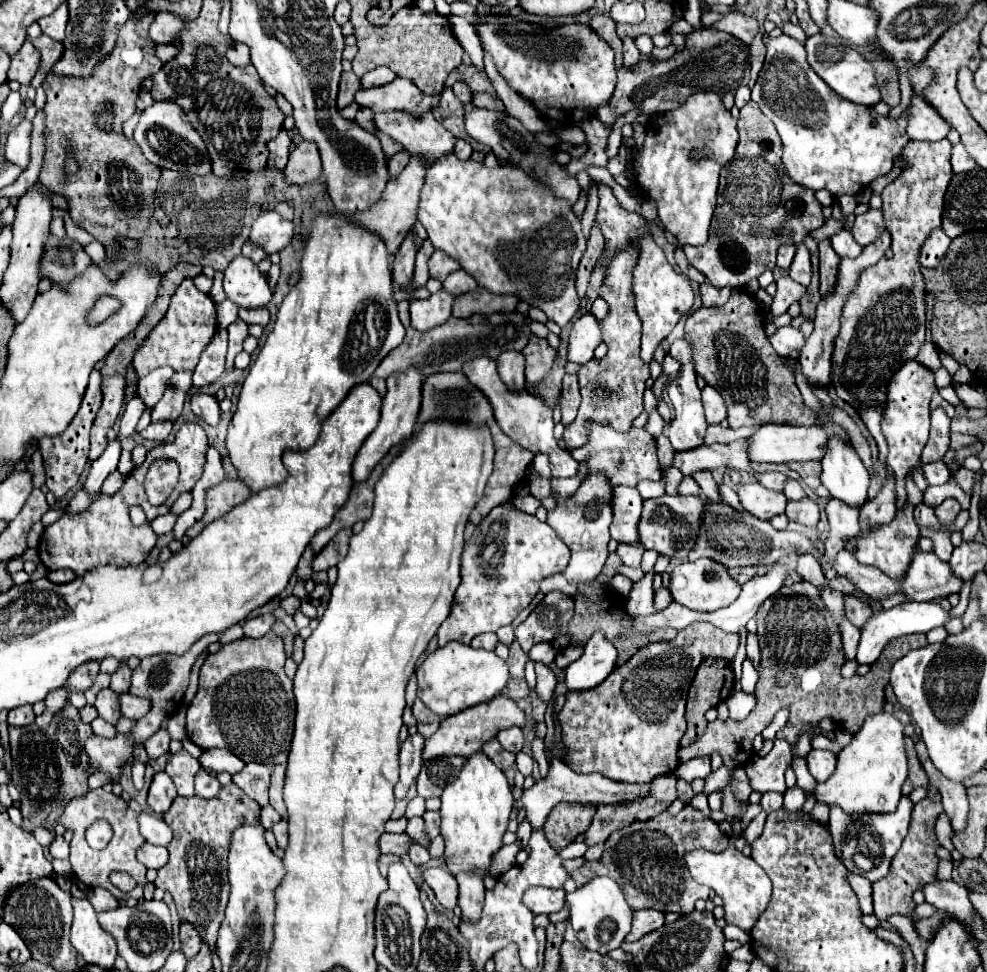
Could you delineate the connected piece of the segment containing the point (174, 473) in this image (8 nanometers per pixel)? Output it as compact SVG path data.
M158 460L146 474L146 494L152 504L164 504L178 484L178 466L172 460Z

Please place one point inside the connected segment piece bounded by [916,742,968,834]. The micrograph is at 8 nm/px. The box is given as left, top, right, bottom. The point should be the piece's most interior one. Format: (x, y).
(954, 800)

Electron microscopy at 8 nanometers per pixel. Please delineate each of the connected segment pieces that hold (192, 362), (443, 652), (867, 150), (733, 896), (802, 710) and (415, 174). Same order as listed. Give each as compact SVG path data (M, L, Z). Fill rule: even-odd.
M186 278L172 296L166 316L156 324L156 328L146 336L146 340L140 344L140 348L134 354L132 364L136 368L138 378L150 374L158 366L172 366L176 372L180 370L192 372L200 360L200 354L206 350L216 332L218 332L216 304L208 294L202 294L194 286L192 278Z
M448 642L444 648L434 650L424 660L424 664L416 670L416 676L418 676L418 694L422 702L434 714L448 718L470 706L490 702L492 698L496 698L508 684L510 670L506 660L502 660L496 652L474 650L460 642Z
M778 36L768 38L766 44L766 60L758 74L758 80L752 88L752 100L760 106L762 114L774 122L780 140L782 140L782 162L786 166L788 176L810 190L828 190L832 196L850 194L856 196L872 180L878 176L884 176L892 170L892 160L900 160L900 152L904 144L908 142L906 136L906 116L900 116L898 120L890 120L888 116L876 116L868 106L852 104L844 98L840 98L822 78L818 78L816 72L806 62L806 50L804 46L790 38L790 36Z
M728 848L724 852L708 852L708 850L694 850L686 854L686 864L692 874L692 878L698 884L710 886L722 900L724 900L724 920L728 924L734 924L746 932L752 930L764 908L768 908L772 894L772 882L768 874L750 858L744 856L736 848Z
M798 582L790 586L782 586L772 598L768 598L758 614L758 640L762 650L762 674L760 682L756 684L756 708L752 714L740 722L734 720L714 720L708 724L706 734L692 742L686 748L678 750L678 764L688 762L694 756L712 756L718 752L722 756L724 766L730 770L730 774L744 766L752 756L752 740L760 730L764 730L774 714L782 708L788 708L790 718L788 724L778 732L778 738L788 740L790 744L796 742L800 732L808 728L810 724L820 722L822 718L830 716L842 730L856 734L864 718L870 714L882 712L884 704L884 688L890 682L890 670L896 660L900 660L908 650L916 650L922 644L926 646L926 634L912 634L912 636L900 636L892 638L880 658L870 666L870 672L866 676L852 676L850 680L842 678L836 668L842 668L844 664L844 650L842 650L842 638L838 628L830 622L828 610L824 610L824 602L820 602L820 592L810 582ZM776 670L792 670L796 674L796 682L792 686L780 688L776 686Z
M412 154L408 166L400 172L400 176L396 180L388 182L388 186L384 190L384 198L380 198L380 202L376 202L376 206L372 206L372 210L366 210L364 214L350 216L354 222L360 222L364 228L380 234L384 238L390 254L396 254L402 240L406 238L406 234L412 230L412 226L418 220L416 214L418 214L418 204L420 204L420 190L426 182L424 178L426 178L428 168L430 168L428 158L424 158L420 154Z

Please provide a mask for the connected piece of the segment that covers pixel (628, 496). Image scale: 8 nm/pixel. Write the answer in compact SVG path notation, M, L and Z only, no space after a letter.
M618 486L614 490L614 522L610 526L610 536L620 544L640 546L640 514L642 514L642 496L636 488Z

